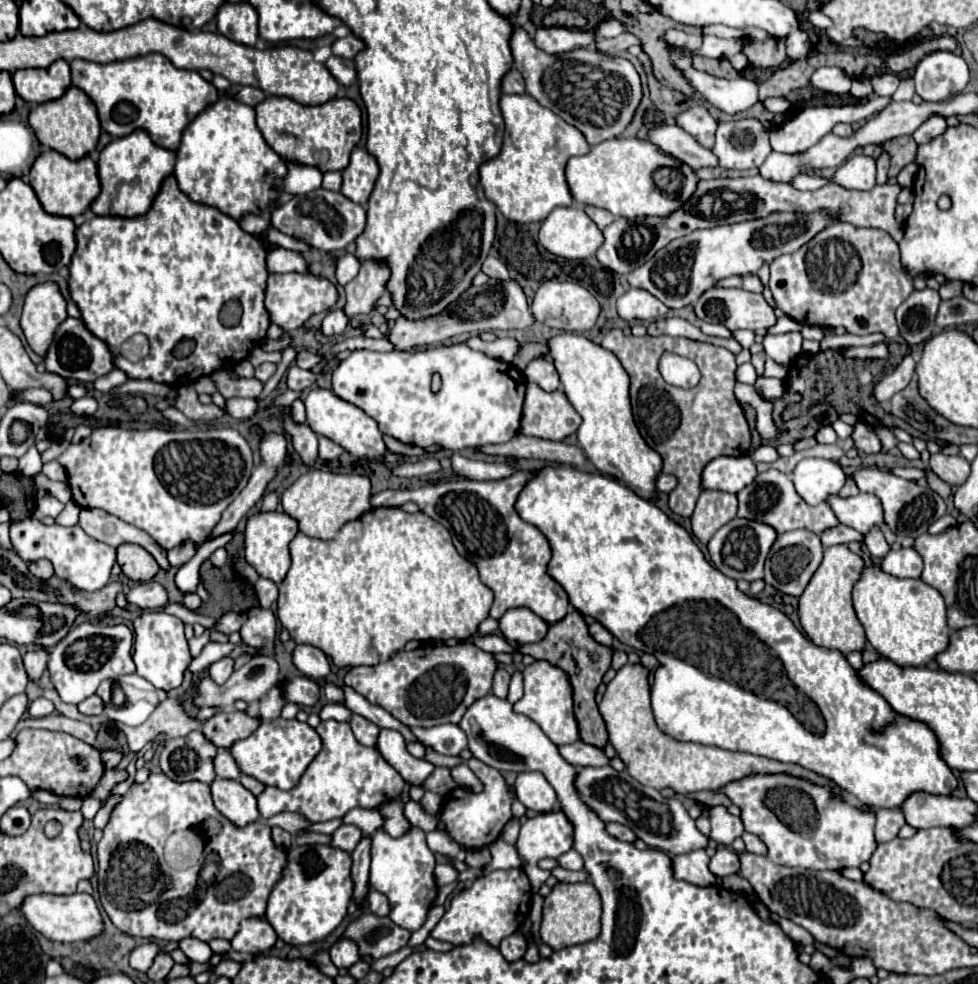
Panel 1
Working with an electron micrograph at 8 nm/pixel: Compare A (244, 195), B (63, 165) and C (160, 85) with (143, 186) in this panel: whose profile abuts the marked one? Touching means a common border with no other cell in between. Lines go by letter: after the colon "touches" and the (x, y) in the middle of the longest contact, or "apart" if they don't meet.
A: touches (174, 163)
B: touches (99, 184)
C: touches (149, 138)

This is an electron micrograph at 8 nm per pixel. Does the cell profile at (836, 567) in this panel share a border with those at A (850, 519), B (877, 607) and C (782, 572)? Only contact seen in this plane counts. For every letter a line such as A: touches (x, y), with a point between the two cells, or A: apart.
A: apart
B: touches (854, 608)
C: touches (813, 574)

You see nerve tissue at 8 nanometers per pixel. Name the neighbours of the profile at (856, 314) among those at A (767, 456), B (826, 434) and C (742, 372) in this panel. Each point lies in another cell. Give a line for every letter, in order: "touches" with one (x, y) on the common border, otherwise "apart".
A: apart
B: apart
C: apart

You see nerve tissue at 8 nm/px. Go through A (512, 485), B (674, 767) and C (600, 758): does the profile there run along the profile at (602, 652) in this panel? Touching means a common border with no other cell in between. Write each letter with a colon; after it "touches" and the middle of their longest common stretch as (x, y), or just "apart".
A: touches (561, 619)
B: touches (603, 722)
C: touches (591, 744)

